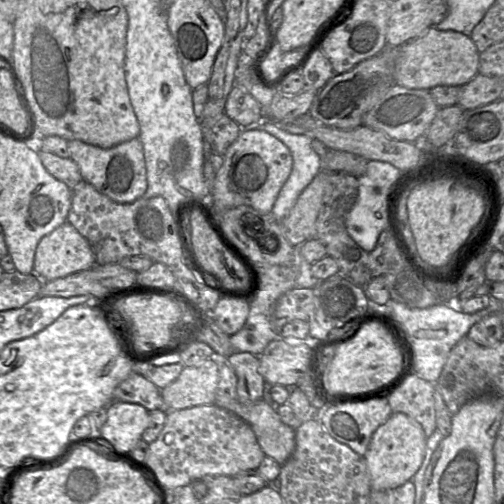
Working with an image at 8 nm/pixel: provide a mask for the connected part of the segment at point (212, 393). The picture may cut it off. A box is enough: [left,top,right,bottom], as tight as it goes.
[161,359,219,410]

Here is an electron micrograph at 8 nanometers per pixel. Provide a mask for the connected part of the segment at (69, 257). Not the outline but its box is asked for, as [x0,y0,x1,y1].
[33,221,95,281]

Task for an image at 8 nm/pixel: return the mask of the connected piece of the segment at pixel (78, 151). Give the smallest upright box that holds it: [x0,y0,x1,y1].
[67,137,146,203]

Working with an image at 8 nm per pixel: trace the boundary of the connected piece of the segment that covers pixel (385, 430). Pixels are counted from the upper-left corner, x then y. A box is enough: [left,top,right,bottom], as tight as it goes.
[364,413,427,491]

